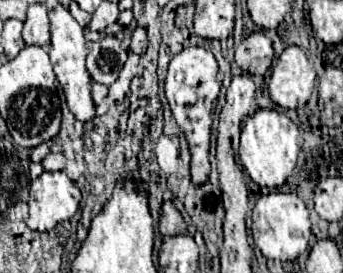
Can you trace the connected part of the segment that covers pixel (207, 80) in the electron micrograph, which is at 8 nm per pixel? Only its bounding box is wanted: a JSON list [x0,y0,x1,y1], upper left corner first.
[165,47,219,185]

